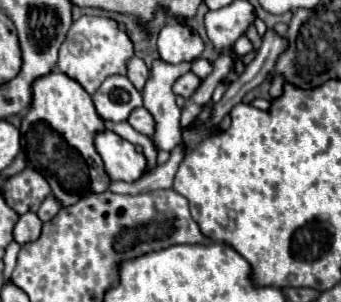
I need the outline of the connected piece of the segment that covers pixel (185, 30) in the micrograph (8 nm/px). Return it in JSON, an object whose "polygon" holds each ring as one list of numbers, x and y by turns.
{"polygon":[[181,23,165,25,157,39,159,57,171,65,191,63,203,51,203,41,195,29]]}

